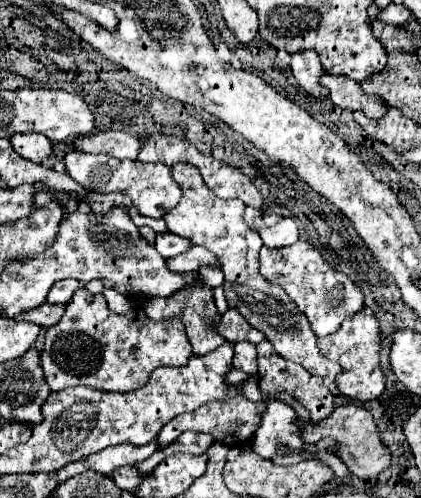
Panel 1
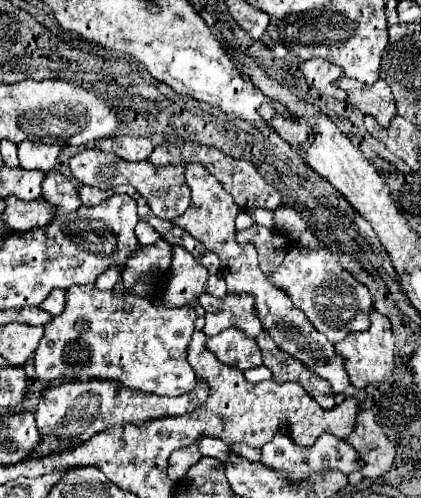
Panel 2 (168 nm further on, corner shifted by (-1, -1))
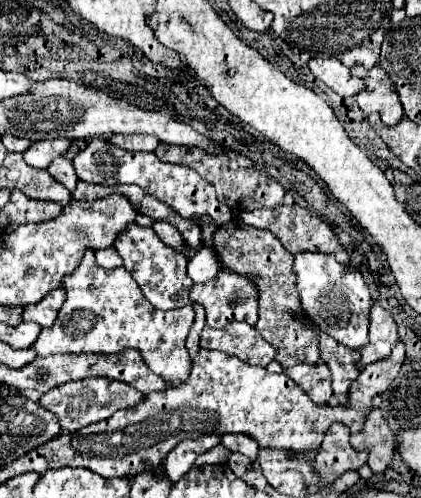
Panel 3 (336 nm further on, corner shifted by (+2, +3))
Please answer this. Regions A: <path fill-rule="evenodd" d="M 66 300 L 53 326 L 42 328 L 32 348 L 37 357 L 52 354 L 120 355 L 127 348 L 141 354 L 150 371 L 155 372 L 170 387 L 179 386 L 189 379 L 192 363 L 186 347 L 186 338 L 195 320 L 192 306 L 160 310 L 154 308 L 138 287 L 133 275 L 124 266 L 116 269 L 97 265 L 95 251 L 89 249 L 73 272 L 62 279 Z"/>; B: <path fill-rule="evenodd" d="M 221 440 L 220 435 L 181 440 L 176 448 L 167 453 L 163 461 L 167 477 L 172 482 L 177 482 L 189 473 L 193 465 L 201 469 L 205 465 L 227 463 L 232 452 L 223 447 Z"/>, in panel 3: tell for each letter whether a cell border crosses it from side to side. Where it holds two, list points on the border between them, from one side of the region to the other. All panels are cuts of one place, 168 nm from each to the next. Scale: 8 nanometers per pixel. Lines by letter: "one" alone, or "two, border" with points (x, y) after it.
A: one
B: two, border (220, 443), (201, 453), (194, 460), (194, 464)

